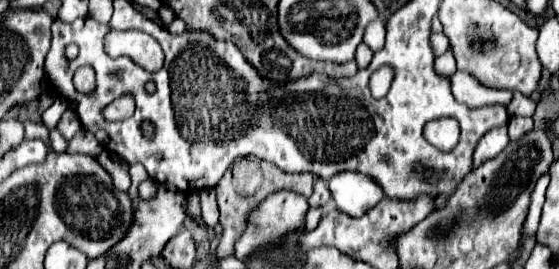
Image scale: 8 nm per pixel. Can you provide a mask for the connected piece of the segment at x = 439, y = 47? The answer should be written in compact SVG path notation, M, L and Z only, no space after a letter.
M431 33L431 47L437 57L443 55L447 51L447 37L443 33Z

